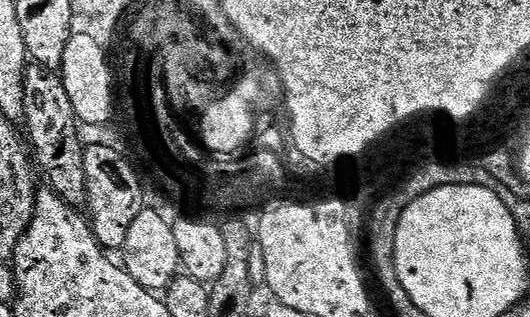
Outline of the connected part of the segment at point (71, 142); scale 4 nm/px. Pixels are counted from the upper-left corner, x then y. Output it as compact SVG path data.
M33 62L24 74L24 117L28 123L26 139L34 152L39 170L49 179L51 190L62 196L69 205L80 209L88 202L86 169L84 168L85 144L81 140L81 128L70 105L70 93L66 93L59 70L44 68Z

